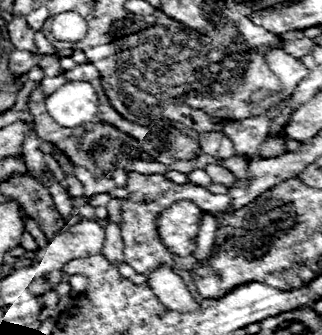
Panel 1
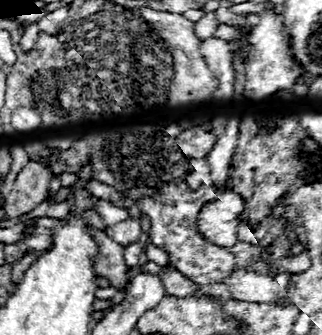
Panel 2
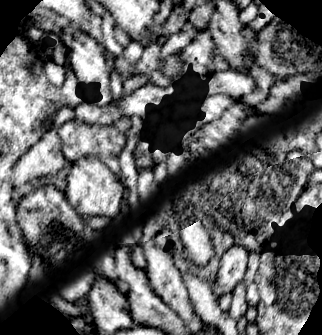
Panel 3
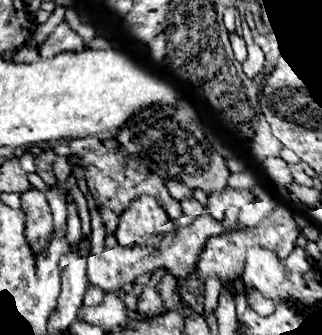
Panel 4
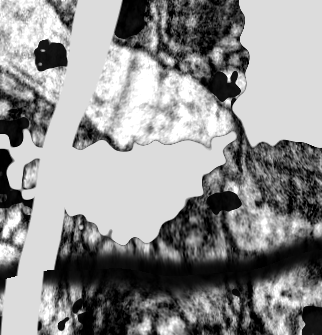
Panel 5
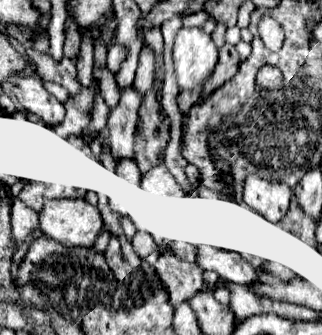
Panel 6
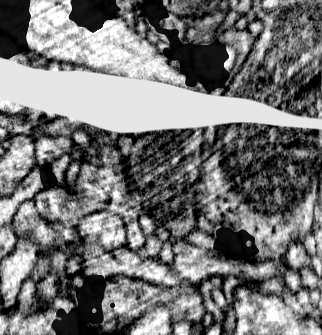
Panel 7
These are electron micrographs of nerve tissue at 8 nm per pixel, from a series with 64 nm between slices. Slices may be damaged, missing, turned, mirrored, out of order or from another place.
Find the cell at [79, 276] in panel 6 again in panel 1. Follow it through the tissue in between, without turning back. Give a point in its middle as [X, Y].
[284, 219]

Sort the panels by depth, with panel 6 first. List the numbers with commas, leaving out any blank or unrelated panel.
6, 3, 1, 2, 7, 4, 5

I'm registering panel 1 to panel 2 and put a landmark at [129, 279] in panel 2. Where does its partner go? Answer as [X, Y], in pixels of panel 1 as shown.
[83, 220]

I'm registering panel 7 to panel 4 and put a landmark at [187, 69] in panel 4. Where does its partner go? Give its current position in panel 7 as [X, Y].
[276, 76]

